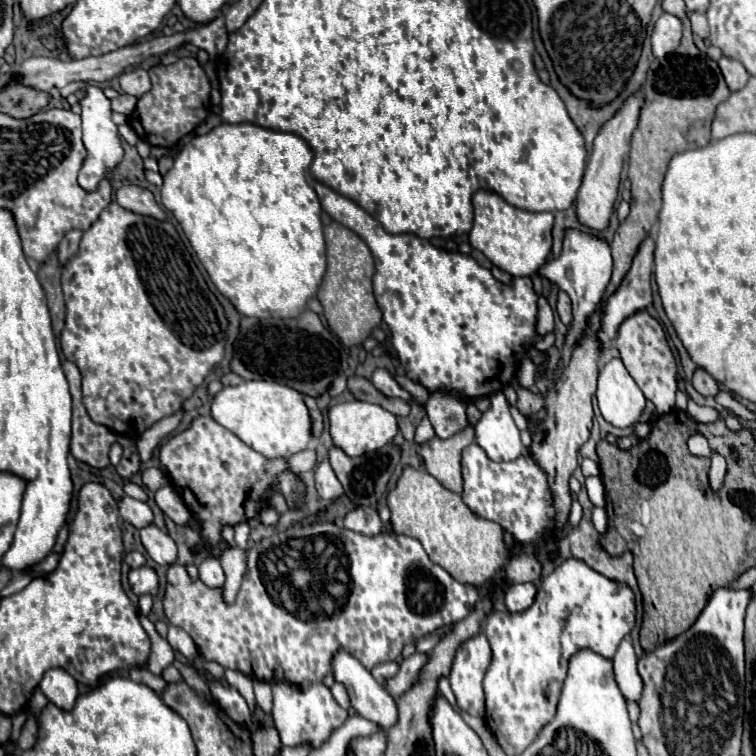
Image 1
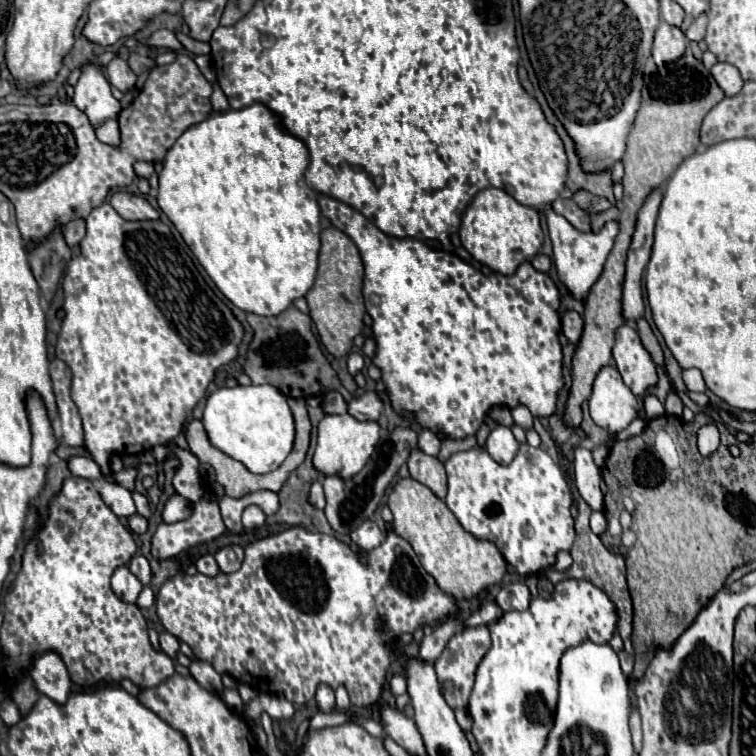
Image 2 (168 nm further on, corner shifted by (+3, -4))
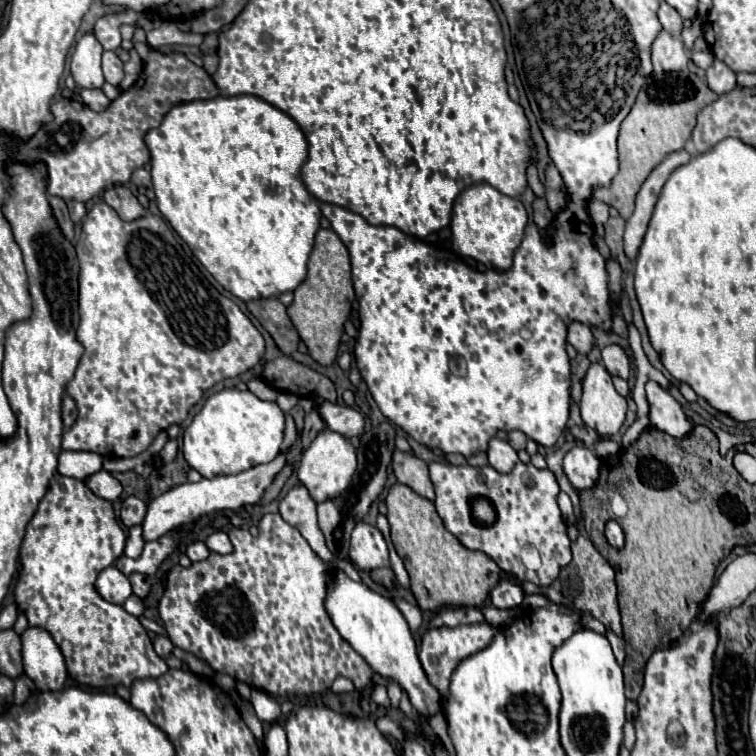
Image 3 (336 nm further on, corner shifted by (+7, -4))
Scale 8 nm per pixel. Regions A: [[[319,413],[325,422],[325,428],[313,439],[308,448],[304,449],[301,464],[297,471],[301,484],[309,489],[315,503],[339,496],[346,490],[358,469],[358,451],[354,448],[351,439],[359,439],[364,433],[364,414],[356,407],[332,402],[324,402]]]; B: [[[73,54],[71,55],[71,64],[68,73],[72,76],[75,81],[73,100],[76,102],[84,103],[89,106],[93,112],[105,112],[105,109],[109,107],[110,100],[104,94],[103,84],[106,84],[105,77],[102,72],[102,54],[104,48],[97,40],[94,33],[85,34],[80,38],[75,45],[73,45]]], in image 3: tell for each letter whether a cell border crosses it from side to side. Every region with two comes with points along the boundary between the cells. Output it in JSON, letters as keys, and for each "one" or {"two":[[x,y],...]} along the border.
{"A":{"two":[[326,427],[338,431],[350,439]]},"B":{"two":[[100,89],[85,89],[80,94],[84,102]]}}

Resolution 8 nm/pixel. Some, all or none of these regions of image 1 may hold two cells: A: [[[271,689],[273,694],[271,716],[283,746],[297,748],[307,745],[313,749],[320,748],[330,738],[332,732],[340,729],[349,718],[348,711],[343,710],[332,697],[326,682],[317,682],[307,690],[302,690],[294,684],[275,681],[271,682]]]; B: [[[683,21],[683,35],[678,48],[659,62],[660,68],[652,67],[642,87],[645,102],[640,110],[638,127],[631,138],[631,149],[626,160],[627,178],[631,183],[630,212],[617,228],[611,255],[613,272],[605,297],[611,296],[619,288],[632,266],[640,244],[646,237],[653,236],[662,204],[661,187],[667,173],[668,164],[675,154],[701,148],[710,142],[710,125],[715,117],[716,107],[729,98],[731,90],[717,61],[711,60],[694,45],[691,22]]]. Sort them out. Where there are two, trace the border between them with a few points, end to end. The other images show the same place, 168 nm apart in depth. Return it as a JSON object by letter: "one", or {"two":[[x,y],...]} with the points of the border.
{"A":"one","B":"one"}

